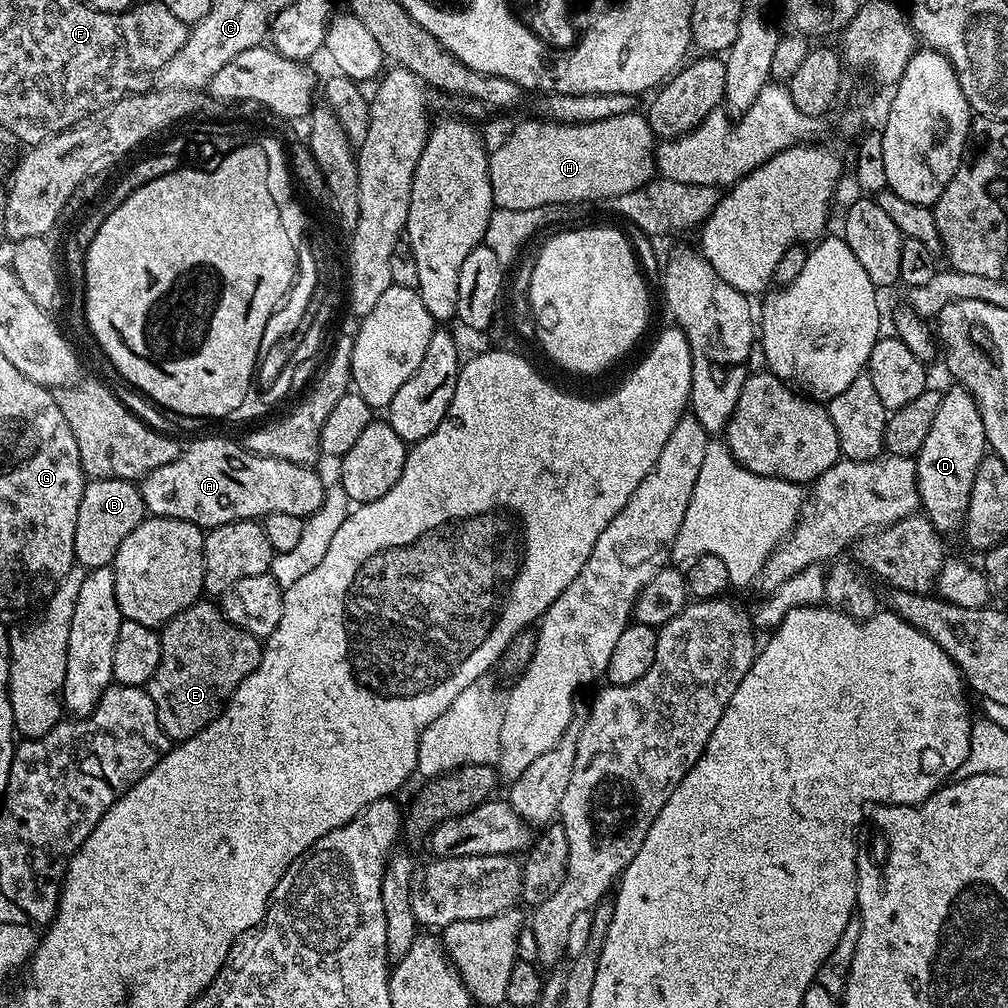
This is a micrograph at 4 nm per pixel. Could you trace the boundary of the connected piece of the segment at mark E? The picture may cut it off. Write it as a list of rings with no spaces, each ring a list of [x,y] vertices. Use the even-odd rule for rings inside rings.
[[[208,598],[197,600],[195,604],[182,610],[173,620],[163,625],[160,645],[162,654],[158,658],[158,670],[154,670],[152,679],[148,681],[146,687],[150,698],[154,698],[154,710],[158,714],[158,722],[172,742],[189,740],[191,736],[210,726],[210,722],[218,719],[240,683],[258,666],[262,651],[261,637],[231,624],[224,617],[224,610],[219,603]]]

